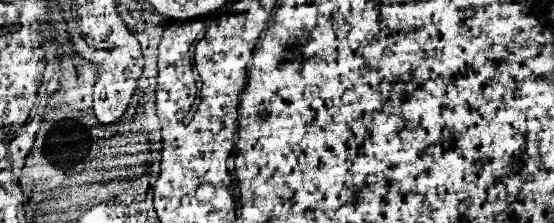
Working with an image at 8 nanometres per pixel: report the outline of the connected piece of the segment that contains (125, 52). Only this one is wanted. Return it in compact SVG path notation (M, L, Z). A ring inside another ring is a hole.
M116 20L116 22L113 22L113 25L111 33L115 33L115 44L118 45L110 50L90 46L78 35L71 35L69 38L76 52L82 58L89 59L99 68L94 85L93 109L100 124L112 124L112 122L116 122L124 114L124 110L130 104L131 97L138 89L137 80L144 68L141 47L134 34L126 28L127 26L123 20ZM124 38L128 38L128 40L124 40Z

